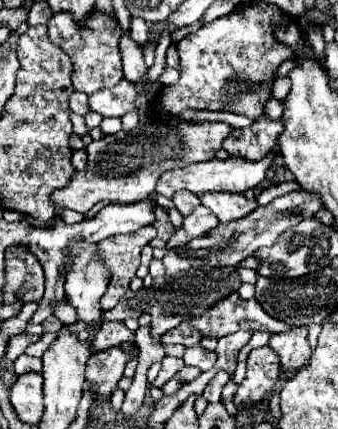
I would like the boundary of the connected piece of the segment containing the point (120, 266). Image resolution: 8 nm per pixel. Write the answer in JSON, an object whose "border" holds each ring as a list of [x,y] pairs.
{"border":[[[147,225],[135,233],[113,235],[99,243],[99,253],[103,253],[103,261],[107,261],[107,269],[111,269],[111,285],[101,297],[105,311],[113,309],[129,289],[129,281],[139,267],[139,253],[155,235],[155,227]]]}

